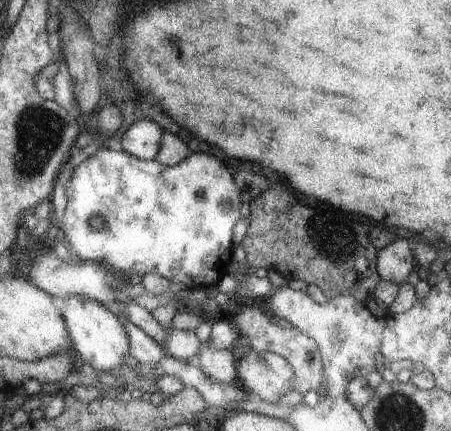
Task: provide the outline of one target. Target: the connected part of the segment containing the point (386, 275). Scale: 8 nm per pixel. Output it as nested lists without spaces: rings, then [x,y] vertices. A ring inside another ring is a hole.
[[[397,238],[377,251],[375,270],[380,280],[392,283],[406,282],[408,274],[416,270],[412,250],[405,238]]]

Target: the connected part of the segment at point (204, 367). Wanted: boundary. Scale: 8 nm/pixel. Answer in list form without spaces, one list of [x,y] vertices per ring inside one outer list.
[[[205,347],[197,356],[195,364],[204,375],[219,384],[231,384],[236,378],[236,361],[231,349]]]

